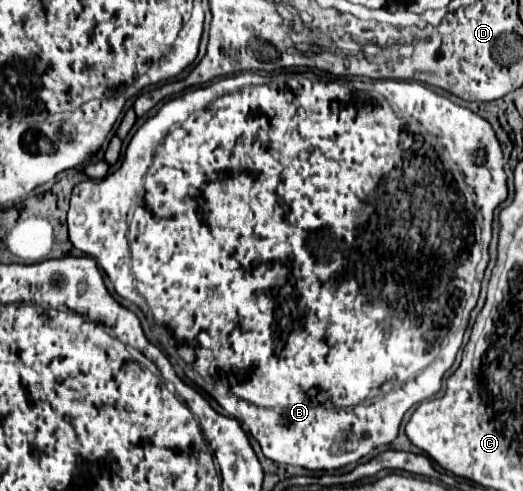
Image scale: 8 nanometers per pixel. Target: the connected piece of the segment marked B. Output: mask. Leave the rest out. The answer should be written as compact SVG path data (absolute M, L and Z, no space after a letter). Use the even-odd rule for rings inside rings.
M239 73L233 77L213 81L211 85L187 91L185 95L167 101L153 117L147 117L147 121L131 137L121 167L103 177L101 181L87 179L79 183L71 195L67 225L73 247L83 251L85 255L91 255L97 261L97 265L107 273L115 291L123 299L141 309L149 309L149 317L153 317L157 323L155 331L159 327L171 333L175 341L175 351L179 359L183 359L185 375L205 393L209 393L231 417L235 417L243 427L247 427L249 433L261 445L263 455L275 463L297 465L309 471L335 471L349 463L357 463L361 457L365 457L367 453L371 453L381 445L393 443L403 415L413 405L419 405L425 399L439 393L441 379L455 361L455 353L463 343L463 331L469 322L470 312L480 295L480 283L489 262L488 249L483 252L481 259L481 242L490 243L493 211L497 209L499 203L507 199L507 175L503 171L503 155L495 131L483 117L452 101L450 96L453 94L445 89L417 83L413 79L393 80L397 81L369 81L369 83L355 79L315 81L309 79L307 75L295 79L293 75L287 73ZM469 185L477 193L477 205L473 205ZM475 269L477 284L473 284ZM471 285L473 300L469 300L465 306L465 297L471 295ZM459 307L461 307L461 329L455 327Z

